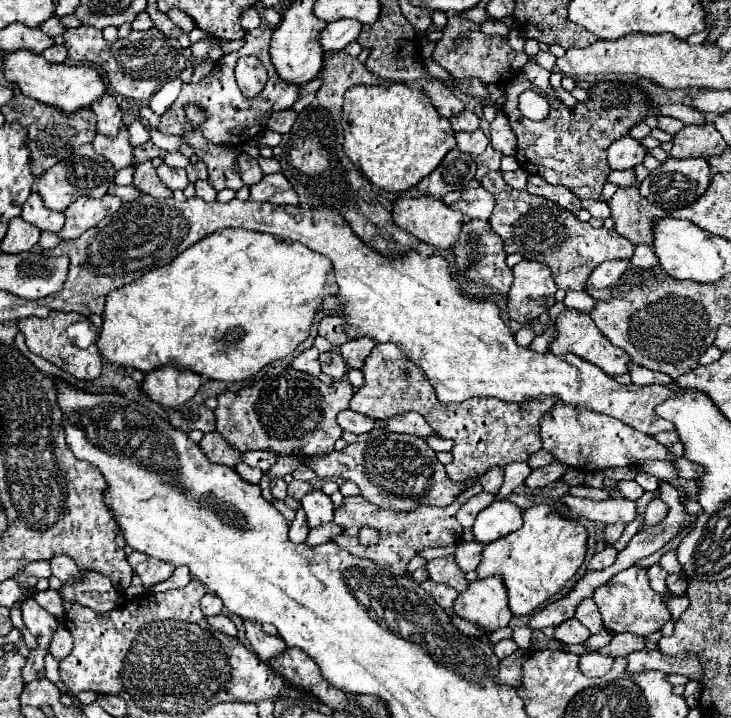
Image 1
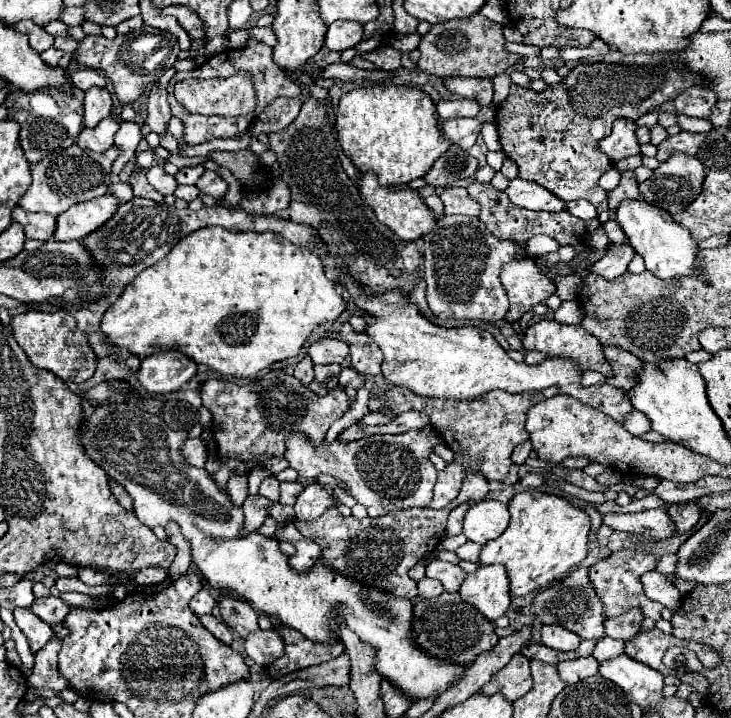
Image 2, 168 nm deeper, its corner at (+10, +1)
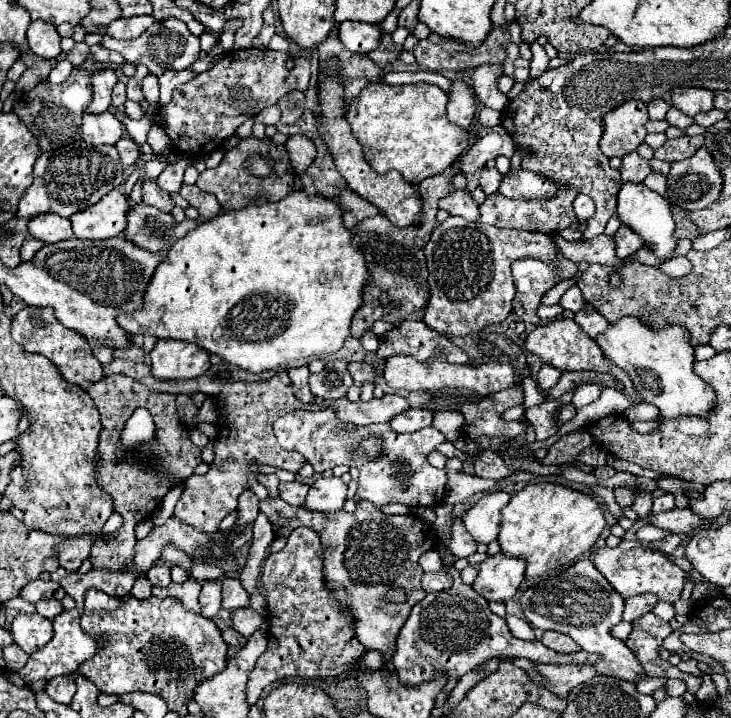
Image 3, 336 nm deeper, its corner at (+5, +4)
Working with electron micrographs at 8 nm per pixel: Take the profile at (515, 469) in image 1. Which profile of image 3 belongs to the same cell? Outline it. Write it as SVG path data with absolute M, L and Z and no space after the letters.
M545 401L537 407L527 407L525 409L525 417L531 423L531 427L535 429L537 441L545 441L545 439L557 435L557 429L555 429L555 423L553 423L557 405L559 405L557 401Z

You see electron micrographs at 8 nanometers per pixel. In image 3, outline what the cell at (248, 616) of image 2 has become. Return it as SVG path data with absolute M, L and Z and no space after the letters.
M223 579L221 583L223 583L223 607L227 611L249 607L249 595L237 579Z

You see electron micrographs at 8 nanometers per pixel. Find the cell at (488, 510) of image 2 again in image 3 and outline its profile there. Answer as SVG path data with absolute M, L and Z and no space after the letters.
M493 491L483 495L461 519L467 533L477 543L491 543L499 535L501 509L507 505L511 495L507 491Z

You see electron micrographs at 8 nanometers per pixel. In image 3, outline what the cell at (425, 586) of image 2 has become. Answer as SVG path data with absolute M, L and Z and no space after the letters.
M437 571L437 573L425 573L423 579L423 589L427 593L437 593L437 591L445 591L451 587L453 583L453 577L447 573L447 571Z

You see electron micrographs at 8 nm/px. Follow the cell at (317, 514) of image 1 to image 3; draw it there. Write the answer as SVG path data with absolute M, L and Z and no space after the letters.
M319 477L307 493L305 507L323 513L337 511L343 507L345 497L347 497L347 485L339 477Z

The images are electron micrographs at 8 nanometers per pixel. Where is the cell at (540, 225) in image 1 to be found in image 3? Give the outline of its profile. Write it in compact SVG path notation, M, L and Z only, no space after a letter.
M559 185L555 197L551 199L511 199L501 193L495 193L487 197L487 201L479 207L479 221L495 227L509 227L509 229L527 229L527 231L561 231L569 227L573 221L577 221L573 213L573 201L577 197L575 187Z

